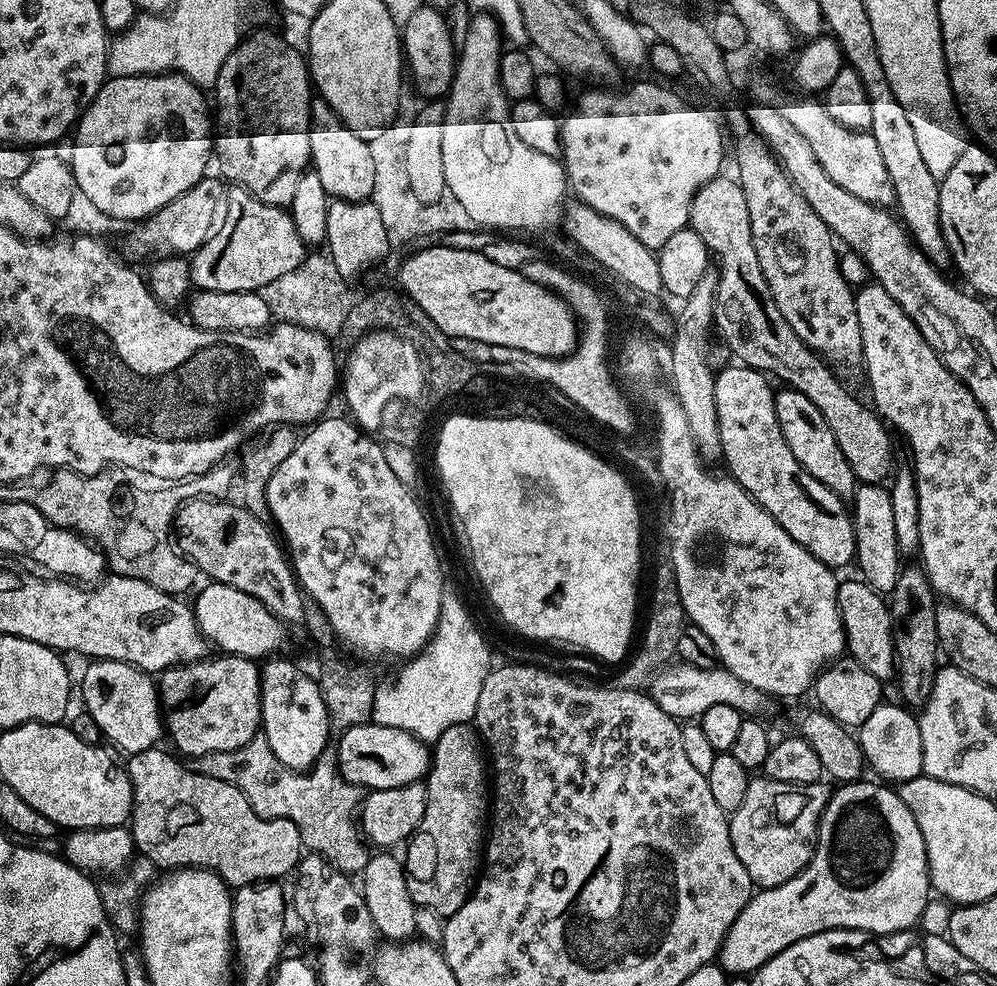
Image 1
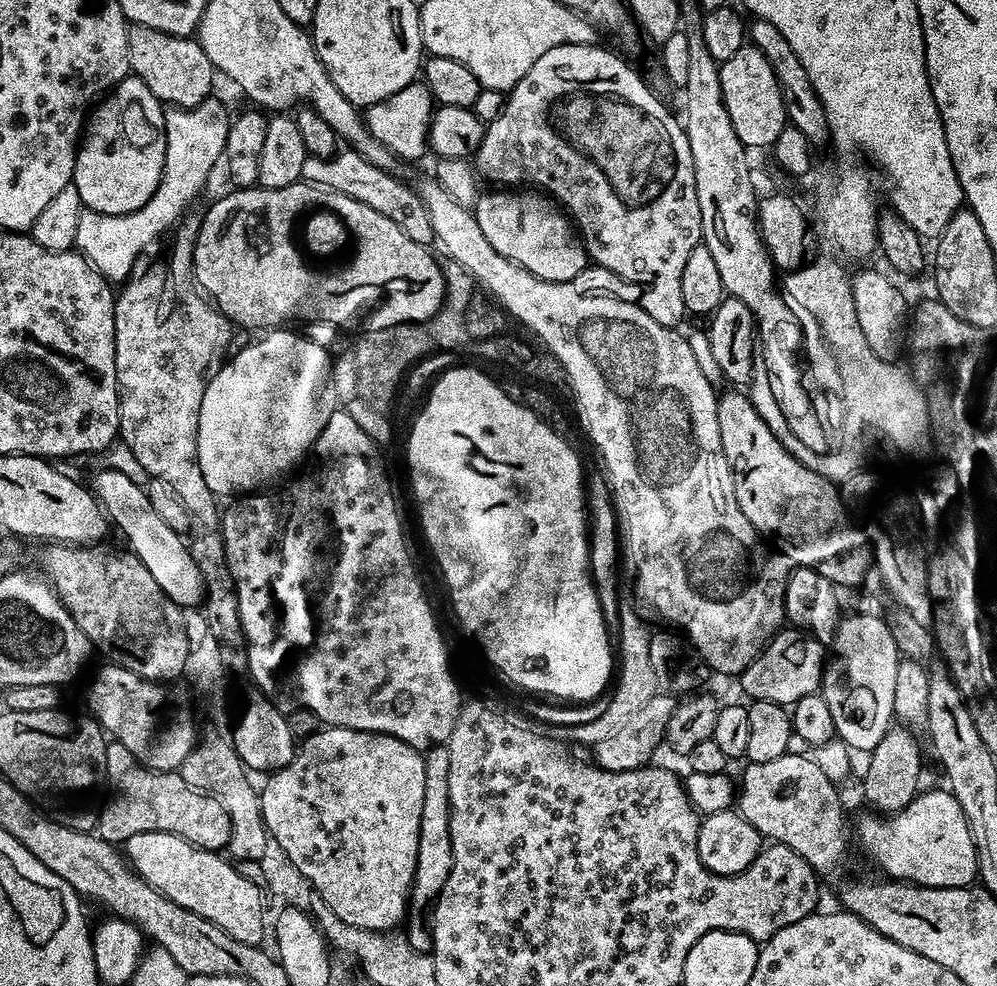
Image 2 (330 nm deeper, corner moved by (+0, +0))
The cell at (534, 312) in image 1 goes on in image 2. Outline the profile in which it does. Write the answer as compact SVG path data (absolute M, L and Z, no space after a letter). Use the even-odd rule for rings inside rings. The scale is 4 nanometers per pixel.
M253 186L251 188L236 188L233 191L233 196L224 196L220 201L216 200L209 206L205 212L202 212L200 216L200 229L196 235L196 241L194 242L194 254L192 255L192 275L200 289L205 296L208 297L211 303L216 305L216 308L227 320L231 320L233 325L239 326L240 324L244 328L264 328L260 330L268 330L273 326L280 326L283 320L292 320L297 316L300 322L307 322L310 320L321 320L322 322L330 322L331 324L337 324L342 330L349 330L348 328L358 328L357 330L382 330L383 327L394 327L399 324L408 323L422 323L426 319L430 319L439 310L444 302L444 296L442 295L442 283L441 280L442 270L436 268L433 265L433 253L426 250L425 245L416 244L408 236L402 234L399 227L396 224L385 220L382 214L378 214L374 210L370 210L370 206L360 204L358 198L346 198L345 196L338 196L334 190L329 188L317 188L315 186L293 186L290 188L262 188L259 186Z

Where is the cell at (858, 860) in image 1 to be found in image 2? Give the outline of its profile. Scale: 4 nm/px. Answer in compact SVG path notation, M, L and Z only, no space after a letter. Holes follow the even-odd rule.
M947 790L921 791L900 812L854 820L854 836L876 840L876 864L885 877L927 888L967 888L977 879L976 851L962 806Z

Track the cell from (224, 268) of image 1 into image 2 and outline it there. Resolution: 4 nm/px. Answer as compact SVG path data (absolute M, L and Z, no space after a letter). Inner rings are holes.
M340 150L334 156L307 156L302 162L300 180L308 186L334 190L338 196L358 198L360 204L370 206L370 210L382 214L385 220L396 224L402 234L414 243L431 245L434 240L432 227L426 206L420 201L419 191L392 175L396 174L389 169L374 166L354 151Z

